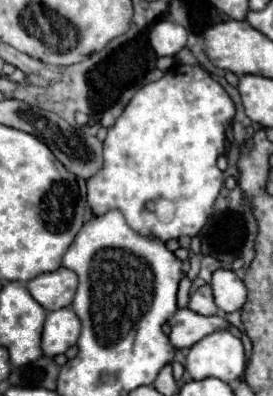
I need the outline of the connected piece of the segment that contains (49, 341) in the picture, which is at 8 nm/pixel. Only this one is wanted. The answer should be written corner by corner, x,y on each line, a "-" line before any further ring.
70,307
50,311
42,333
44,355
54,357
58,353
66,353
72,345
76,345
78,335
80,335
80,319
76,317
76,313
72,313

